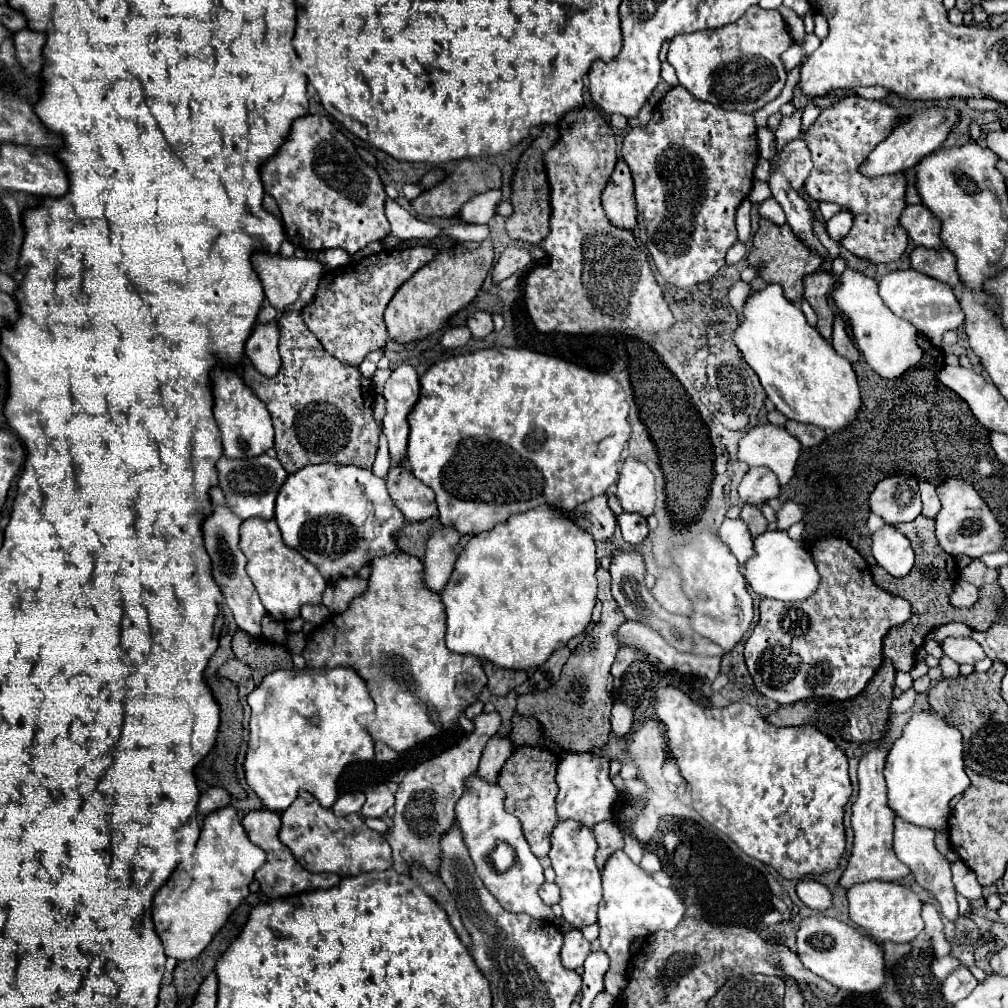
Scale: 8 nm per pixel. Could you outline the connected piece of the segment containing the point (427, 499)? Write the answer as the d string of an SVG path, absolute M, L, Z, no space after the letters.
M392 466L388 476L388 492L408 522L422 522L438 514L432 488L422 484L408 468Z

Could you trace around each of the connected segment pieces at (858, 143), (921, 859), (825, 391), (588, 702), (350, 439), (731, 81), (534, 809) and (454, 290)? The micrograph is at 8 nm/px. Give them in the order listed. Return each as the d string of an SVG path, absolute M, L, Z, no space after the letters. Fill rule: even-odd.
M844 98L822 110L804 136L814 164L804 190L814 200L836 202L854 214L854 226L848 236L842 238L842 246L858 258L870 258L874 264L898 260L908 246L908 236L898 224L906 206L906 182L902 174L864 178L856 172L856 168L894 130L898 120L896 110L882 102Z
M896 818L894 822L894 852L898 856L898 860L902 860L912 876L914 876L914 882L918 886L922 886L926 892L930 892L938 902L940 902L940 912L956 922L958 920L958 904L956 904L956 888L954 888L954 882L952 882L952 870L950 870L950 860L946 860L938 850L936 850L936 844L934 844L934 830L928 830L928 828L918 828L914 824L908 824L900 818Z
M768 284L758 294L746 300L744 320L734 334L734 342L740 348L744 360L758 374L760 384L766 390L768 398L774 402L776 410L782 412L786 418L804 422L804 424L812 424L828 432L846 430L848 426L852 426L852 422L856 422L856 412L860 412L862 408L862 398L860 398L860 386L852 370L852 364L844 360L818 334L818 330L806 322L802 310L796 304L784 298L780 284Z
M598 568L598 598L602 602L600 622L586 634L584 642L572 652L570 660L562 670L560 682L542 692L518 696L518 714L532 716L542 724L544 738L558 742L568 752L598 752L602 750L612 734L610 726L610 666L620 648L618 628L626 622L626 616L620 612L616 600L610 592L610 572Z
M284 312L280 326L280 372L272 378L260 376L252 364L242 368L242 380L266 404L276 430L274 450L288 474L308 464L336 462L372 468L378 450L380 426L372 418L376 398L374 384L354 366L330 356L318 338L306 328L300 312Z
M758 4L746 14L724 26L708 32L680 34L670 40L668 62L674 66L680 84L696 98L716 104L724 110L752 114L776 96L786 82L786 70L780 54L792 44L786 24L778 10L764 10Z
M522 746L512 752L512 756L508 758L508 762L504 764L498 776L498 784L506 792L504 808L508 814L514 814L520 820L522 832L536 858L548 856L548 848L552 842L552 828L556 828L558 824L556 800L554 800L558 792L558 786L554 782L556 766L558 766L558 760L550 752Z
M484 240L482 252L470 250L464 254L440 254L434 262L420 268L402 288L398 288L384 312L384 322L390 338L398 344L408 344L424 340L430 334L442 330L452 314L466 308L476 298L482 282L492 270L492 264L492 246L488 246L488 240Z

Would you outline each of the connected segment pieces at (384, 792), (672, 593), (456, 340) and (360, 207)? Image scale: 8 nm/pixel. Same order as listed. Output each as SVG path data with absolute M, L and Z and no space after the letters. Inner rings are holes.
M378 784L370 790L366 790L366 802L360 810L362 818L380 818L386 814L386 810L394 804L394 794L388 790L386 784Z
M666 570L662 572L662 576L658 576L652 596L660 602L664 610L672 614L692 614L692 602L688 602L688 598L684 596L684 590L680 588L680 576L674 570Z
M458 326L458 328L446 330L444 336L442 336L442 340L440 340L440 344L442 344L444 348L462 348L462 346L468 344L470 338L472 338L470 330L468 330L466 326Z
M308 114L296 120L286 144L260 168L260 174L264 190L276 200L282 212L288 240L294 246L302 246L304 250L344 248L350 254L356 254L368 244L378 242L390 234L390 222L384 214L386 192L378 172L372 166L360 162L354 144L322 114Z

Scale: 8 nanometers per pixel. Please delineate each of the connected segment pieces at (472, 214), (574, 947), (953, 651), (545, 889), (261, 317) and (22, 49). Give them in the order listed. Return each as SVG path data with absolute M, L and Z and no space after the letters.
M488 190L484 194L474 196L470 202L466 202L460 210L460 218L468 224L488 224L490 218L496 216L496 206L502 198L500 190Z
M580 930L564 932L564 944L560 950L564 968L570 968L570 970L580 968L584 964L584 960L588 958L588 954L590 954L590 942L584 940Z
M946 638L942 650L958 664L976 664L986 658L980 644L974 638Z
M544 882L544 884L540 886L538 894L540 894L540 898L544 900L544 904L548 904L548 906L552 906L552 904L558 904L558 900L560 900L558 886L556 886L556 884L550 884L550 882Z
M267 300L263 302L262 308L258 314L257 321L263 324L275 320L277 317L277 311L268 303Z
M24 28L14 34L16 60L20 60L20 66L24 68L24 72L28 72L28 76L40 72L44 44L46 44L46 36L40 32L32 32Z

